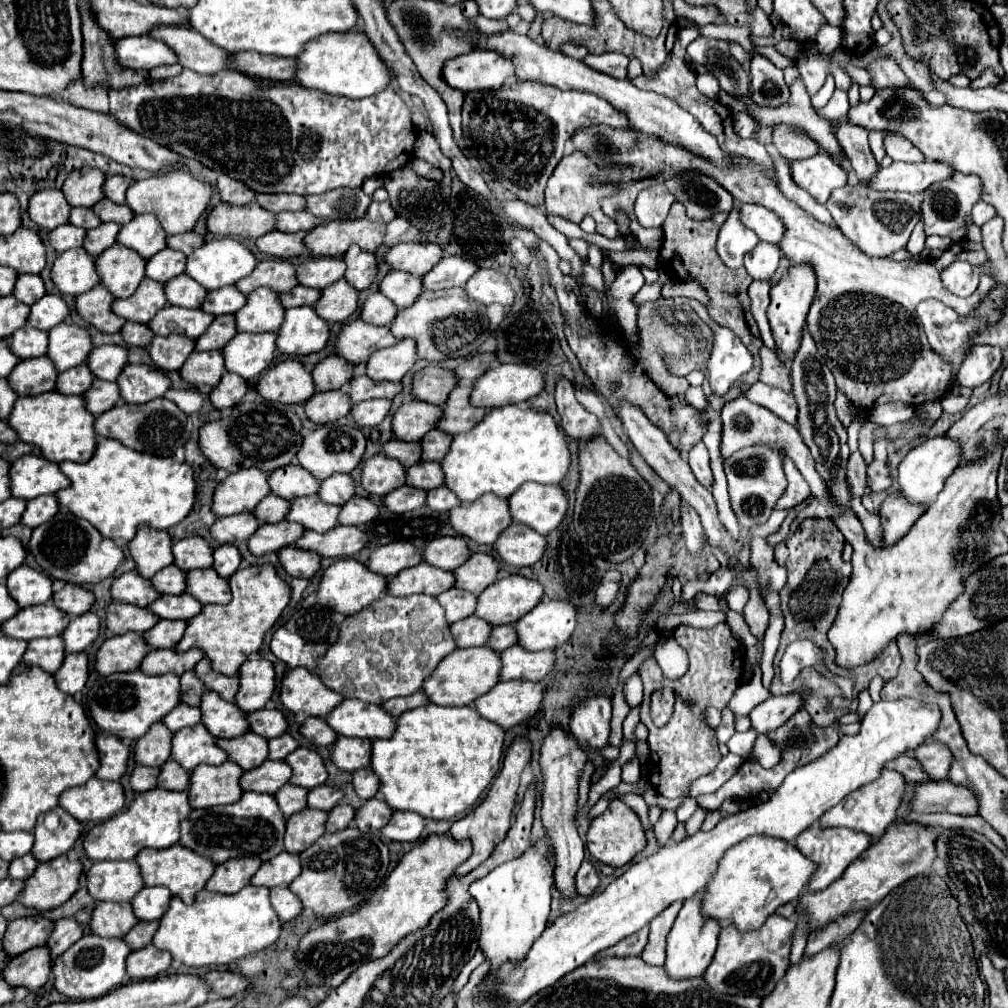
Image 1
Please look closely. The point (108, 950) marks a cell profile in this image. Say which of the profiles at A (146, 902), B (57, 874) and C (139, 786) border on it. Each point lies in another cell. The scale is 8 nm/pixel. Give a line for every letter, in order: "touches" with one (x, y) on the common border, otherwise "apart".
A: apart
B: apart
C: apart

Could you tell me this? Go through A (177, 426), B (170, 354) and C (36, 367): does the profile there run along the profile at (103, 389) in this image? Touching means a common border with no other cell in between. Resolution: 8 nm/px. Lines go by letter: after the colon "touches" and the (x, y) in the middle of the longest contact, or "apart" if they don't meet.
A: touches (108, 409)
B: apart
C: apart

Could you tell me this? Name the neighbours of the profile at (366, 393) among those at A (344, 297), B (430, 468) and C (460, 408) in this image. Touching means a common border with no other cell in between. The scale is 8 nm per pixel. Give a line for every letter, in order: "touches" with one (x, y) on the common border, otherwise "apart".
A: apart
B: apart
C: apart

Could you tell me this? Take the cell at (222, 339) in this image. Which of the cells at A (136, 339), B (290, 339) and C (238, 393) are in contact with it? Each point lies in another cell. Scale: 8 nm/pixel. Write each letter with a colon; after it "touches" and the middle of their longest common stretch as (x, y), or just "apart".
A: apart
B: apart
C: apart

